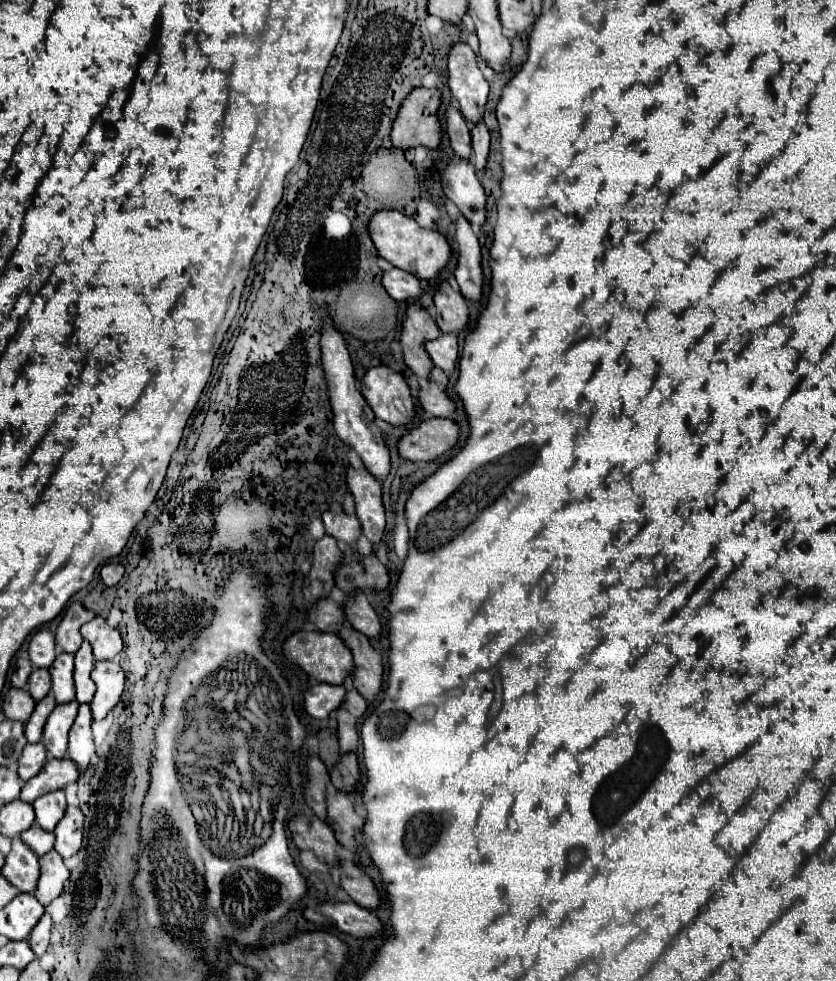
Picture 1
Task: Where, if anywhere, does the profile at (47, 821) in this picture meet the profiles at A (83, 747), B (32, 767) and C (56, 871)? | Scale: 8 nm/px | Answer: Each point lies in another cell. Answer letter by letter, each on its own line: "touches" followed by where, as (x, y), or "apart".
A: apart
B: apart
C: apart

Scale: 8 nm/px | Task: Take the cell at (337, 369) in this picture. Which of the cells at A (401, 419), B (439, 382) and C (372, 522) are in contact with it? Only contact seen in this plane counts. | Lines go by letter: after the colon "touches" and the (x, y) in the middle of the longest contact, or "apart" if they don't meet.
A: touches (366, 400)
B: apart
C: touches (372, 475)

